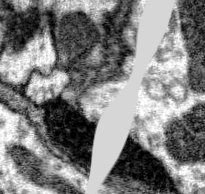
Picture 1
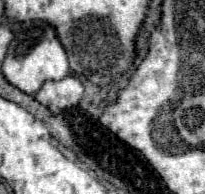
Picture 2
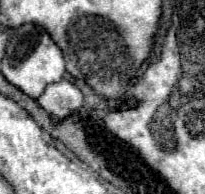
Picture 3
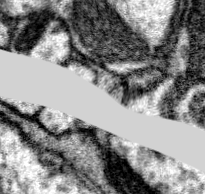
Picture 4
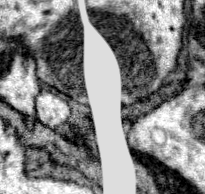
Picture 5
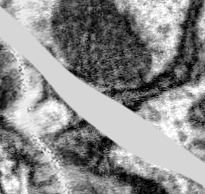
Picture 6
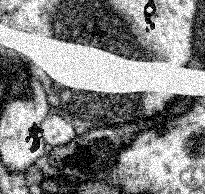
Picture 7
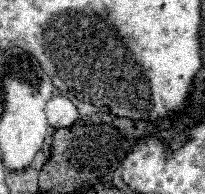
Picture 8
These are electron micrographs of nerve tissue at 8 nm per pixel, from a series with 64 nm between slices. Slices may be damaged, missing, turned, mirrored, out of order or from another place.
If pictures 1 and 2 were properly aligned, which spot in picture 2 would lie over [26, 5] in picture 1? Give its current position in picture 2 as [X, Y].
[35, 8]

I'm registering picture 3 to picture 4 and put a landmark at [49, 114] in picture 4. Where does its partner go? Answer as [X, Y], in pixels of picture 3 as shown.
[55, 102]

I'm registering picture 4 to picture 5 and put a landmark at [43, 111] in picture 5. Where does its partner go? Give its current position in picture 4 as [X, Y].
[50, 120]

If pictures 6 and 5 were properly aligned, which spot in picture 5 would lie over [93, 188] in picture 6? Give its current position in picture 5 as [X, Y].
[91, 185]

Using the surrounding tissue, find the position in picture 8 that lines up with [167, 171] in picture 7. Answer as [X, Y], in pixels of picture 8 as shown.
[171, 159]

